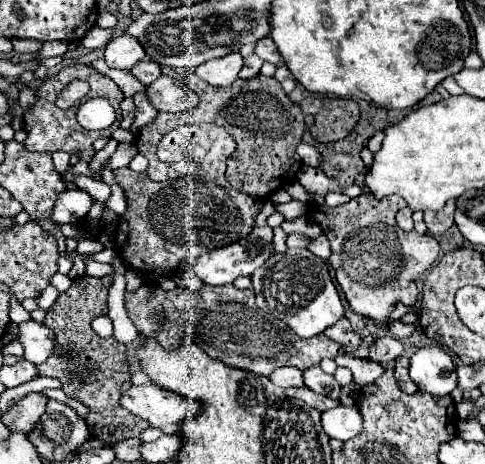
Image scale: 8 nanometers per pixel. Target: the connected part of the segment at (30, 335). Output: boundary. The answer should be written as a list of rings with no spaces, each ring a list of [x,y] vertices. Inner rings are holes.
[[[25,321],[19,325],[19,341],[25,347],[23,357],[35,365],[47,361],[55,349],[55,333],[51,333],[51,329],[47,329],[43,323],[35,321]]]

